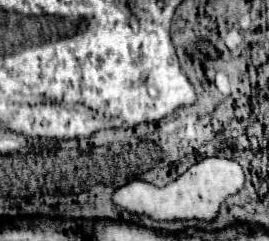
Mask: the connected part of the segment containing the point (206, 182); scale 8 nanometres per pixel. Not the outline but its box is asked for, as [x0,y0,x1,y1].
[113,158,245,220]

